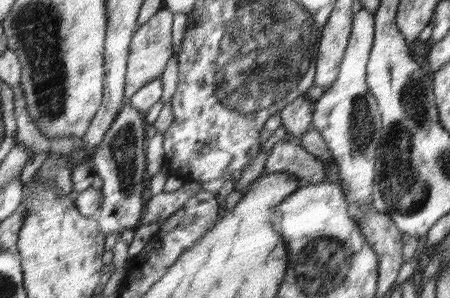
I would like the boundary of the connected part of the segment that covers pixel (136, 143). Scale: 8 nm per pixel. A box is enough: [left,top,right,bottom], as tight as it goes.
[92,105,147,239]

